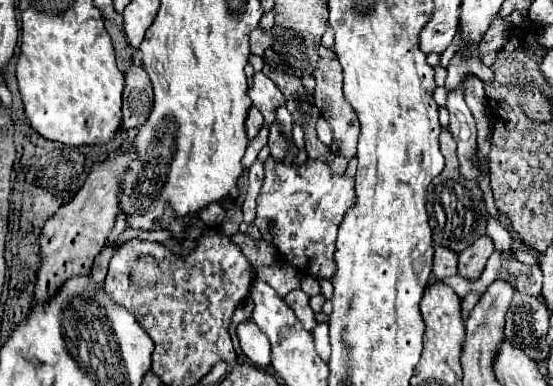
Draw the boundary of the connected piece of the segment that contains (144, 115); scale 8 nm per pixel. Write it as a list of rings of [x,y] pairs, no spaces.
[[[131,66],[125,72],[123,90],[123,126],[141,128],[153,110],[153,88],[147,72],[141,66]]]

